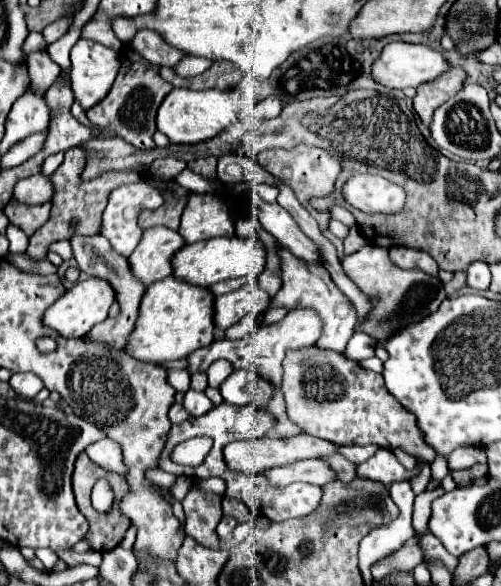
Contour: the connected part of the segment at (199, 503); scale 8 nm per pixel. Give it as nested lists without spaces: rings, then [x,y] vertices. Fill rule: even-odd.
[[[198,480],[192,482],[190,492],[182,500],[184,506],[184,530],[202,546],[228,548],[228,542],[220,542],[216,536],[216,524],[222,518],[222,496],[204,494],[196,488]]]

